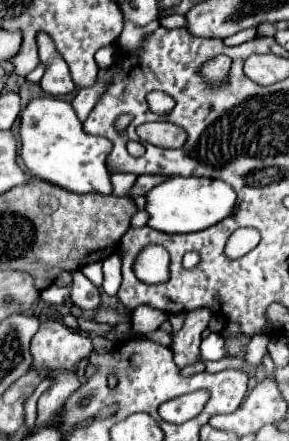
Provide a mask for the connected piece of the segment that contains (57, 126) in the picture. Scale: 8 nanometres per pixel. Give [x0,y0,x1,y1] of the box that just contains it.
[20,96,112,194]

